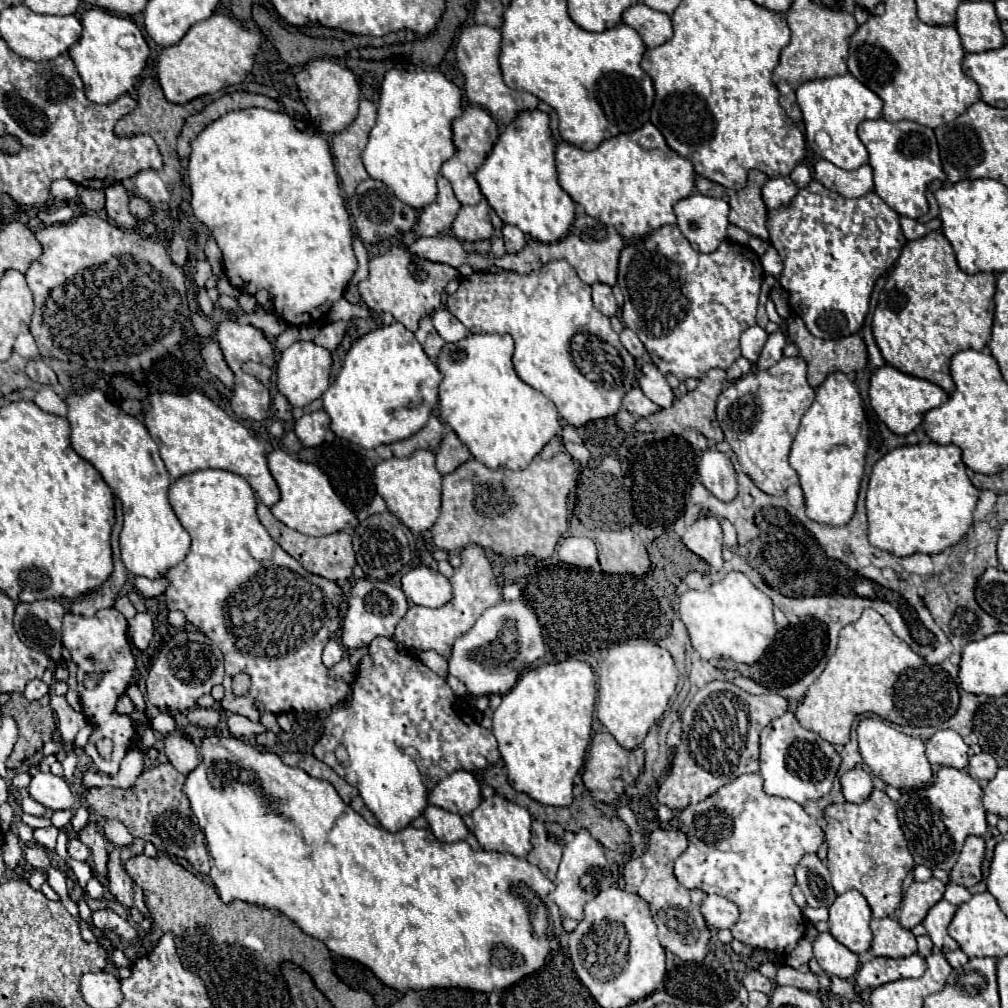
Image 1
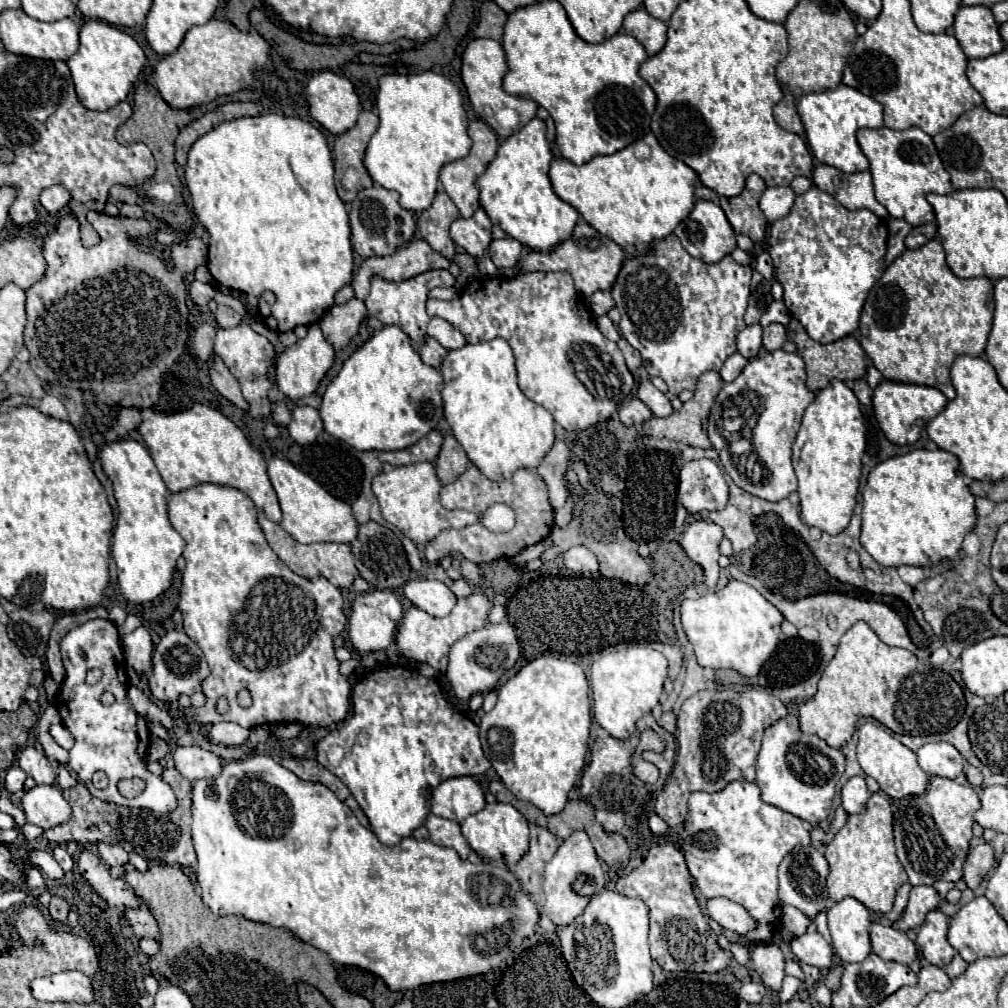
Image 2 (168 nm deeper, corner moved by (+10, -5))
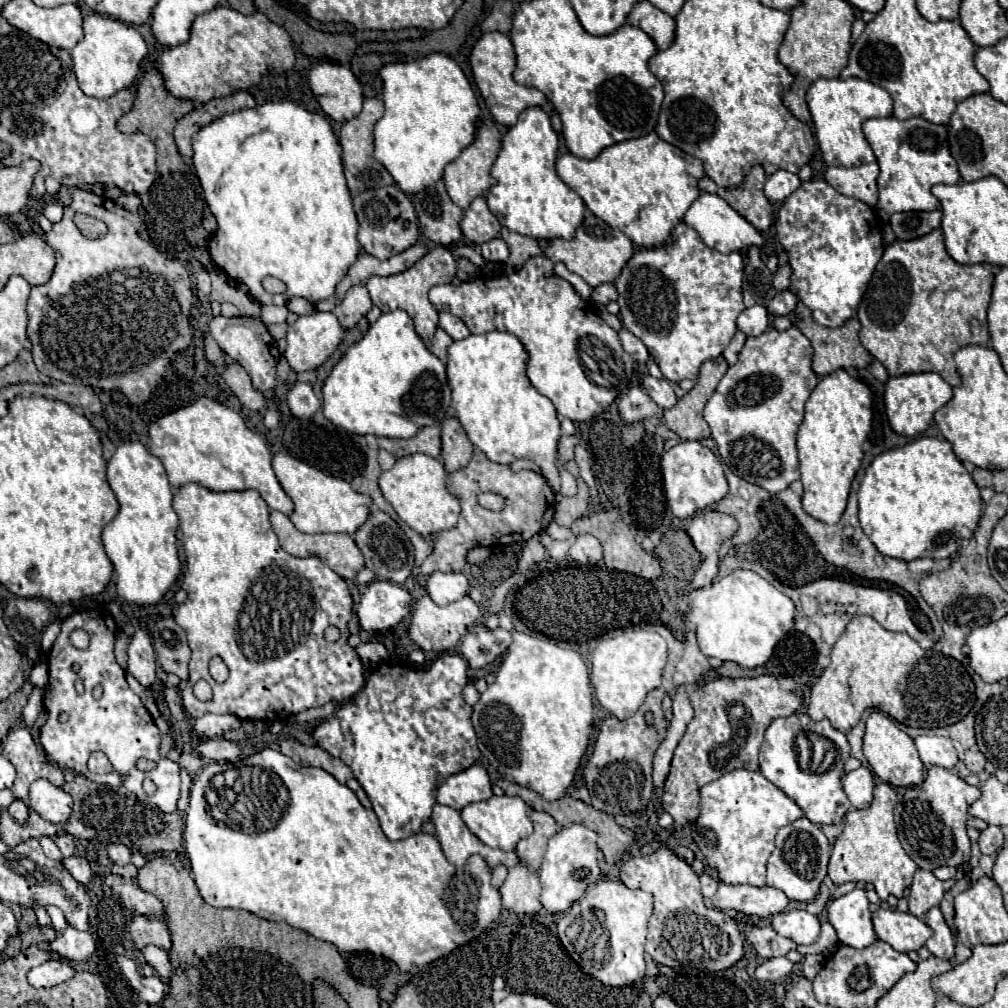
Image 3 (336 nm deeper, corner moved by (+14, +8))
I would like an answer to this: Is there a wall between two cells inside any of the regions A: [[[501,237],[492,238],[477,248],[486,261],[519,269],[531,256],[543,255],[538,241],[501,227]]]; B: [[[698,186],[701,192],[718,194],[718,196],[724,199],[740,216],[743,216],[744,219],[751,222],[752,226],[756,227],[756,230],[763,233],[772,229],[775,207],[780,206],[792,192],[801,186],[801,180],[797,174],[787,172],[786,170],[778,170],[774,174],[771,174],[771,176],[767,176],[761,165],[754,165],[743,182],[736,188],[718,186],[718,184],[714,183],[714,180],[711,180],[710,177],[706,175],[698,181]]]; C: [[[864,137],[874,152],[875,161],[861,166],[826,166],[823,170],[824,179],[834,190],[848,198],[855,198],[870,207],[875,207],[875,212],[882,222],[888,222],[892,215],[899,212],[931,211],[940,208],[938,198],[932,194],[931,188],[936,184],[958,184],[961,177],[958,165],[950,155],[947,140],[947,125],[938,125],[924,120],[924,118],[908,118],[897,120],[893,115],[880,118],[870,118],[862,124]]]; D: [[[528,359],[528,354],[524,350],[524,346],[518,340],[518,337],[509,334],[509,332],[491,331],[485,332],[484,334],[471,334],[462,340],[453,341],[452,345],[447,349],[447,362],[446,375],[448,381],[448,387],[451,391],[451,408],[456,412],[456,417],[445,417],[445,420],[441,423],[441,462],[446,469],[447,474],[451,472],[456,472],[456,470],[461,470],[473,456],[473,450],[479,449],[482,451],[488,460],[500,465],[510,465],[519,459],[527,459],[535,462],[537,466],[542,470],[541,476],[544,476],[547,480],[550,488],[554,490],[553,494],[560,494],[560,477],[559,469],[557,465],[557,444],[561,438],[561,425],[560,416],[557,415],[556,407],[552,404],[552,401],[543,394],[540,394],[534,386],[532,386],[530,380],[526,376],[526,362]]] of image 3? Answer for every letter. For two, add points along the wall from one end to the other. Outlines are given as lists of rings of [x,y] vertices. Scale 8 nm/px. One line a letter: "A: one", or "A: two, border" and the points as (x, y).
A: two, border (501, 236), (508, 248), (508, 256), (504, 264)
B: two, border (767, 176), (763, 183), (762, 191), (774, 207)
C: two, border (875, 160), (878, 167), (876, 179), (878, 198), (875, 206)
D: two, border (454, 417), (459, 421), (467, 435), (467, 439), (475, 448)

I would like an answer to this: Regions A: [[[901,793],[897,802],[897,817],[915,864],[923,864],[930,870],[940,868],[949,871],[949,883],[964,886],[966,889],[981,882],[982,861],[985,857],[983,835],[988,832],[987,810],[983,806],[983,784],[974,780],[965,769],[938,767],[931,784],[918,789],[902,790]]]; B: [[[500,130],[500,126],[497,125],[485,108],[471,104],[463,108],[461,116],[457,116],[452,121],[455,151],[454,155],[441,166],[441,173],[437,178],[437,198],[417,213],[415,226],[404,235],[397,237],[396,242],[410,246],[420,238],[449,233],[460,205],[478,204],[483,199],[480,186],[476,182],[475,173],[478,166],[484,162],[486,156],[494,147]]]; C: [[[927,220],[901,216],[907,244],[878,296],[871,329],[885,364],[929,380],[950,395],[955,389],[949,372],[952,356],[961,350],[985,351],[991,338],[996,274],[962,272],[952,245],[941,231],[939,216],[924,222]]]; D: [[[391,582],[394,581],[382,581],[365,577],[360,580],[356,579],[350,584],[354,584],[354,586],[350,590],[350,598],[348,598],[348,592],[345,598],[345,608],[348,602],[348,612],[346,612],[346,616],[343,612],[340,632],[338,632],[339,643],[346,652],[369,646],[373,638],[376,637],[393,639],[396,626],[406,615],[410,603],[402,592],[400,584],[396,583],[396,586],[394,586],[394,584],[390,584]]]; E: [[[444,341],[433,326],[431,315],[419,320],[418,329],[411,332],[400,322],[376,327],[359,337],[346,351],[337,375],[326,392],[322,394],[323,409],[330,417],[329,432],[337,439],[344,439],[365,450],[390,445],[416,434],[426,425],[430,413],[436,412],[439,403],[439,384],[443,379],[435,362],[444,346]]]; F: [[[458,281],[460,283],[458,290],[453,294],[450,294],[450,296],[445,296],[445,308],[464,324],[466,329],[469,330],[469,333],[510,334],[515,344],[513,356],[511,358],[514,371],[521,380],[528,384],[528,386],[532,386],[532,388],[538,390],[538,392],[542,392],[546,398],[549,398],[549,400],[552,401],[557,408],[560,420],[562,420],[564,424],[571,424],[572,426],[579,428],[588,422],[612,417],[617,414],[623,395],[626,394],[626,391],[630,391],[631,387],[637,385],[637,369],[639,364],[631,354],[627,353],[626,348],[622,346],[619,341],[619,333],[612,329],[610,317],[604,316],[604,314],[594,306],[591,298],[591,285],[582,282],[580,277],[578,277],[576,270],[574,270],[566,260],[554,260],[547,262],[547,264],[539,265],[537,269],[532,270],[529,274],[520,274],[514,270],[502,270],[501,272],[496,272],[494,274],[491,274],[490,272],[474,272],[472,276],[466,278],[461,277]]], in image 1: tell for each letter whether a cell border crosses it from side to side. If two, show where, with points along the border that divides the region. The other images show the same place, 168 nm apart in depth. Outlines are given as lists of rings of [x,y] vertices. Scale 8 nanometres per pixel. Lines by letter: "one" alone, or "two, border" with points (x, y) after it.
A: two, border (982, 837), (972, 834), (967, 836), (963, 841), (957, 859), (948, 870)
B: two, border (440, 174), (449, 181), (453, 193), (460, 204)
C: two, border (940, 230), (935, 229), (907, 241)
D: one
E: two, border (413, 332), (413, 336), (423, 351), (434, 362)
F: one

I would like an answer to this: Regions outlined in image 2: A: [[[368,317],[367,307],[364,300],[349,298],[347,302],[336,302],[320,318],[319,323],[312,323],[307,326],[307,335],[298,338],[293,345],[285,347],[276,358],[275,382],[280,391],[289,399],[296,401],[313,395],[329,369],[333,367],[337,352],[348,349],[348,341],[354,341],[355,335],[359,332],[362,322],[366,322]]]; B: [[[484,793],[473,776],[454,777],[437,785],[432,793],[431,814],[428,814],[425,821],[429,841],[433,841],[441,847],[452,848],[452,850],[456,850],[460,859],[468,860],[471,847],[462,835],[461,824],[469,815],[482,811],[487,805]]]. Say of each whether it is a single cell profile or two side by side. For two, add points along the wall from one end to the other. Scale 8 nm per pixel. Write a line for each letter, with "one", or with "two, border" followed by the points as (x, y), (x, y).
A: two, border (319, 323), (318, 325), (323, 336), (336, 352)
B: two, border (431, 814), (456, 820), (460, 824)

